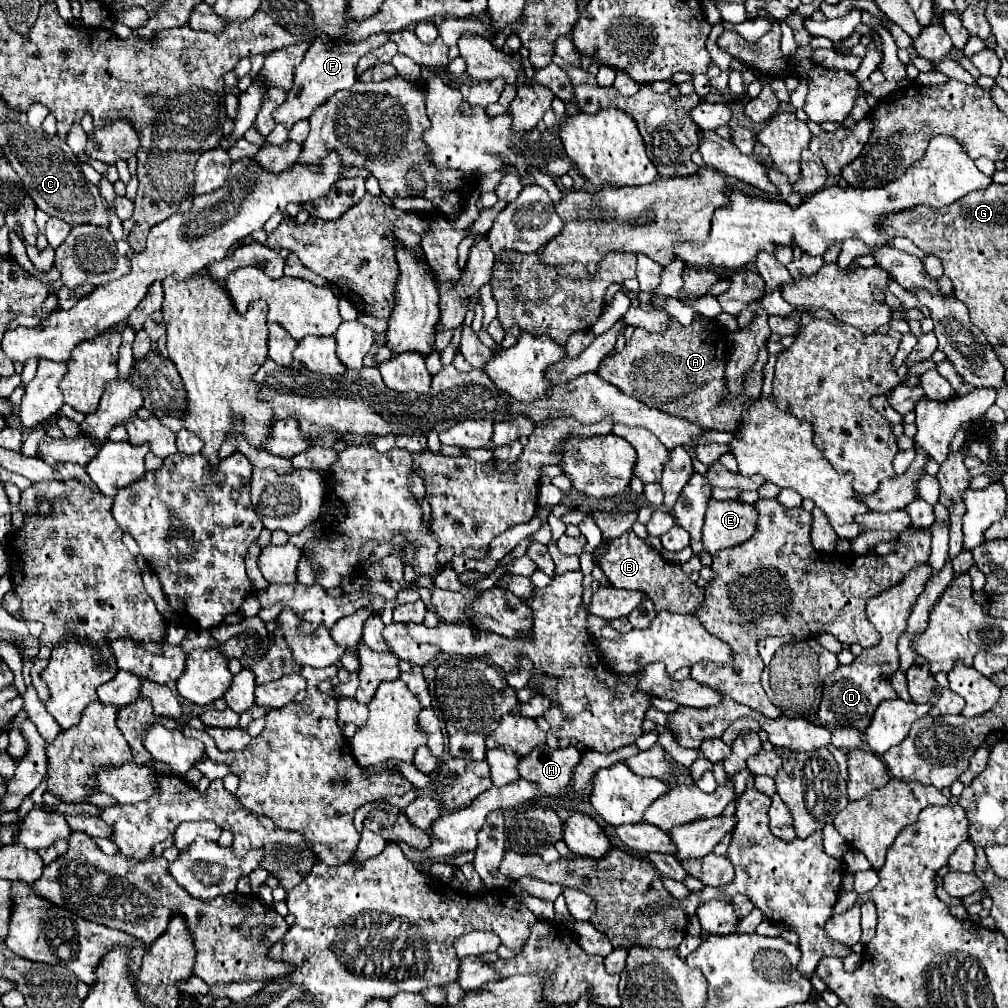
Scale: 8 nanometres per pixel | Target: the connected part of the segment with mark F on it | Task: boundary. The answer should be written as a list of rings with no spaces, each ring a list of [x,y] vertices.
[[[319,38],[309,46],[305,52],[303,62],[293,72],[293,88],[287,92],[287,100],[273,112],[273,120],[277,124],[283,124],[287,130],[293,128],[295,122],[305,120],[311,116],[311,112],[321,106],[327,98],[331,98],[337,90],[347,90],[355,84],[355,64],[365,54],[365,48],[371,50],[371,46],[361,42],[343,42],[339,46],[327,46]]]

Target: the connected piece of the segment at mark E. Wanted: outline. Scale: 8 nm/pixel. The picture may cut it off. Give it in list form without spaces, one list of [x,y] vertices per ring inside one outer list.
[[[715,500],[707,502],[707,516],[703,528],[703,544],[709,554],[723,548],[743,544],[757,530],[757,510],[743,500]]]

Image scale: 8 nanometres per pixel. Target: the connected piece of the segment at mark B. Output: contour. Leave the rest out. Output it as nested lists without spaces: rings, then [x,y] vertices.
[[[625,532],[621,538],[615,538],[609,542],[607,552],[601,556],[599,566],[611,586],[645,592],[649,600],[653,602],[655,610],[667,610],[677,614],[695,614],[697,608],[703,606],[703,588],[699,588],[695,582],[689,580],[687,574],[679,566],[673,566],[661,558],[657,550],[647,546],[635,532]]]

